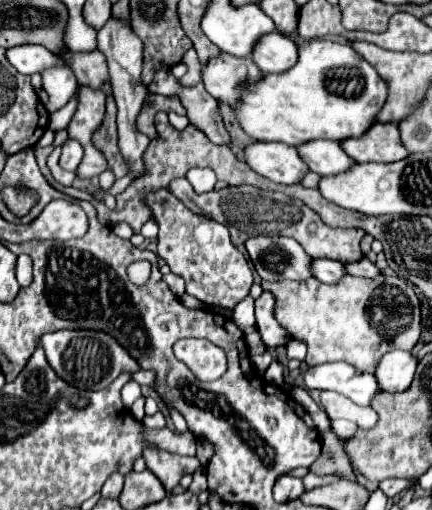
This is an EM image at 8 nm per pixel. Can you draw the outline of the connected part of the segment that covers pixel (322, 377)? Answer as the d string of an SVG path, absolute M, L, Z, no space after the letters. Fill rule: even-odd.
M325 362L309 366L303 374L307 388L337 390L359 406L371 406L371 400L381 392L373 374L357 372L347 362Z

